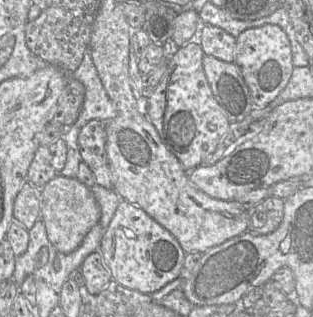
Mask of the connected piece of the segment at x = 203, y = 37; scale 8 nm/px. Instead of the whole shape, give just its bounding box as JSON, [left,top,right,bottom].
[190,24,236,62]

